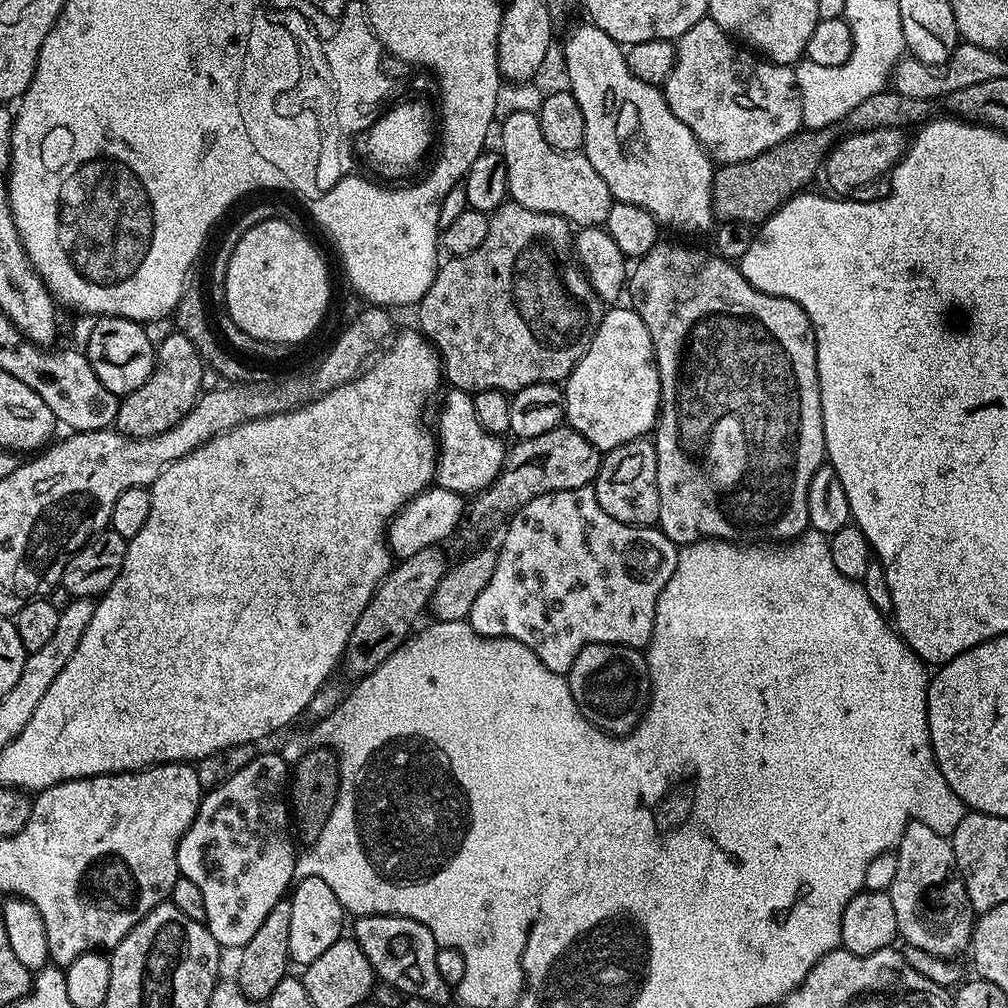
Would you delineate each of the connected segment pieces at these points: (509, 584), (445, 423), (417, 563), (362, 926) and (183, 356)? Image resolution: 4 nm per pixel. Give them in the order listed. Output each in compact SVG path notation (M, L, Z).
M592 486L542 494L511 513L508 522L508 529L504 532L504 541L498 544L494 575L490 578L490 582L486 582L486 590L482 590L482 594L478 594L478 599L474 601L474 606L466 621L479 636L509 636L512 640L522 642L526 646L530 646L530 650L534 650L534 654L538 654L542 666L561 674L566 674L570 670L574 658L578 658L581 650L591 644L625 644L627 648L647 649L648 643L652 641L658 598L662 594L666 582L670 582L680 557L677 544L670 538L666 538L666 534L661 532L659 527L623 524L618 522L618 518L610 518L610 514L606 514L606 510L602 510L602 506L598 506L596 489Z
M449 387L448 397L440 408L440 417L436 420L434 435L438 441L436 457L435 483L446 490L454 490L461 494L479 494L489 488L504 468L506 444L501 437L487 432L478 422L478 414L474 412L474 402L469 393L460 388Z
M433 546L423 548L414 554L403 557L399 562L393 563L384 580L370 598L366 610L358 618L354 630L348 639L348 648L344 652L342 668L352 675L352 678L368 676L394 650L413 635L412 623L419 618L429 607L434 590L450 567L450 561L444 557L443 547Z
M357 916L350 932L356 944L366 954L373 972L383 983L394 986L405 997L425 1000L434 1006L452 1004L453 985L448 984L438 971L437 942L434 934L422 922L405 916Z
M177 330L156 345L156 369L130 395L123 397L116 415L115 431L123 436L157 436L170 430L196 404L202 395L206 367L189 338Z

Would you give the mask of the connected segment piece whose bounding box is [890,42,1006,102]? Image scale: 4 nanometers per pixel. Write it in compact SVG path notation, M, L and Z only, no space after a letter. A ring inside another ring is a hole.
M963 42L957 43L945 64L927 64L908 54L893 68L890 84L898 94L906 94L906 98L922 98L936 102L954 90L966 90L966 86L974 86L977 82L990 82L990 78L1002 78L1006 75L1006 68L1000 56L1003 55L999 51L991 52L982 46Z

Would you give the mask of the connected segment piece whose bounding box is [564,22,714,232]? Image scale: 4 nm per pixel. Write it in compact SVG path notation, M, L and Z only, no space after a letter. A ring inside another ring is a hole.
M591 22L583 23L578 25L564 40L564 68L568 71L569 84L567 84L567 87L582 110L582 118L586 126L582 155L588 159L590 166L594 166L594 170L598 170L598 174L602 174L602 182L606 182L613 201L621 204L633 204L642 210L646 210L655 218L656 223L665 229L673 228L676 232L704 232L708 227L711 229L714 224L714 217L712 215L712 174L714 171L714 160L710 155L709 149L700 143L697 136L690 130L690 126L686 126L686 122L678 122L678 118L674 118L674 110L670 110L663 91L655 84L642 82L642 78L638 78L632 72L628 65L628 57L625 49L617 44L614 38L610 38L610 34L603 32L597 24Z

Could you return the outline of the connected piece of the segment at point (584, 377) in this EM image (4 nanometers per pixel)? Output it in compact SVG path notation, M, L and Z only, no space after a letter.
M620 306L605 311L586 354L562 384L567 427L585 436L601 453L647 437L660 415L660 379L650 330L635 308L616 307Z

